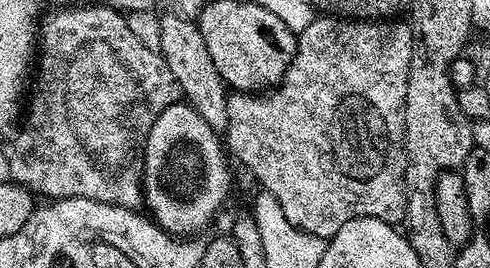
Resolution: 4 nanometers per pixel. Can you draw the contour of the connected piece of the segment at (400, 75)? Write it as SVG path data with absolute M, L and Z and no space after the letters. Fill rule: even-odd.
M316 16L309 24L309 28L298 31L297 41L295 44L295 55L289 64L289 68L285 72L285 76L281 79L278 86L266 91L256 92L253 94L245 94L242 92L231 92L227 95L227 129L225 131L225 144L229 149L230 155L239 160L240 164L260 182L262 189L275 197L281 204L281 212L285 212L285 216L290 220L298 230L309 232L313 236L329 240L341 228L341 224L345 224L354 218L376 218L382 222L390 222L392 224L402 223L405 216L405 208L407 207L407 191L403 189L403 177L407 171L407 149L405 148L405 140L403 139L403 109L405 108L405 92L407 91L407 81L409 80L409 68L411 67L412 58L416 57L415 37L411 31L410 25L403 20L356 20L353 18L337 18L334 16Z

